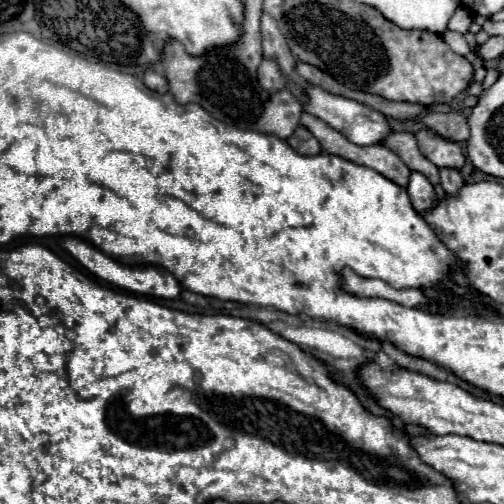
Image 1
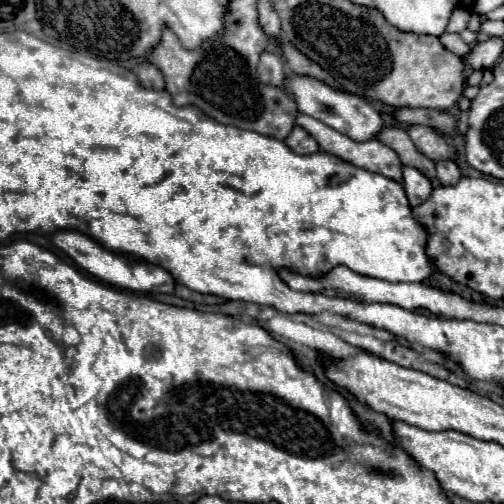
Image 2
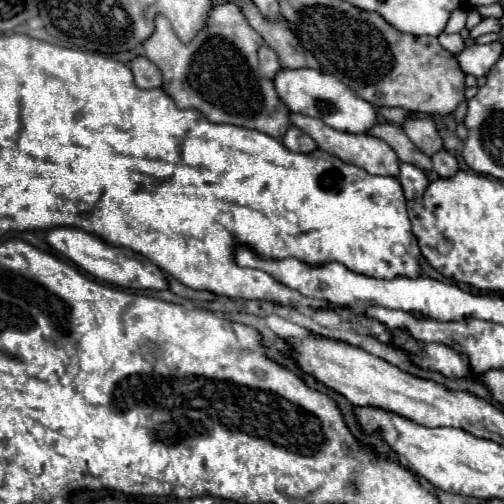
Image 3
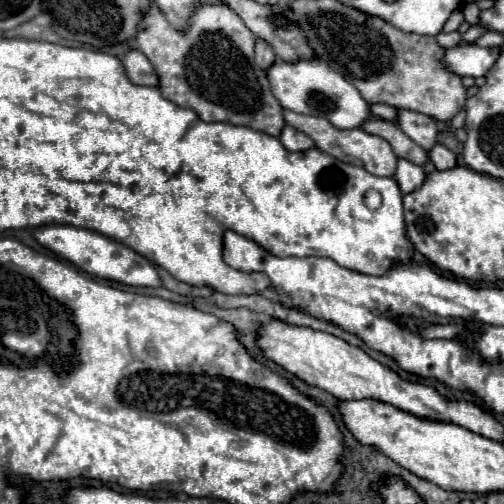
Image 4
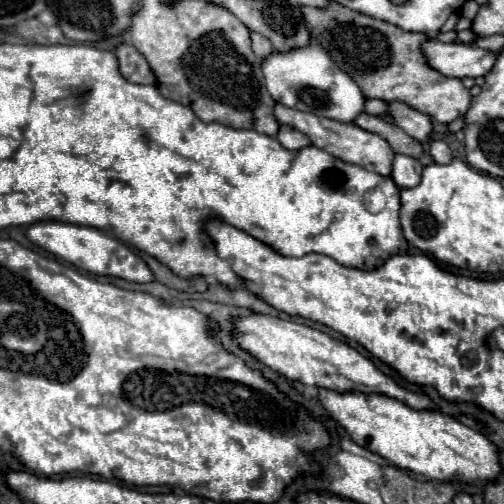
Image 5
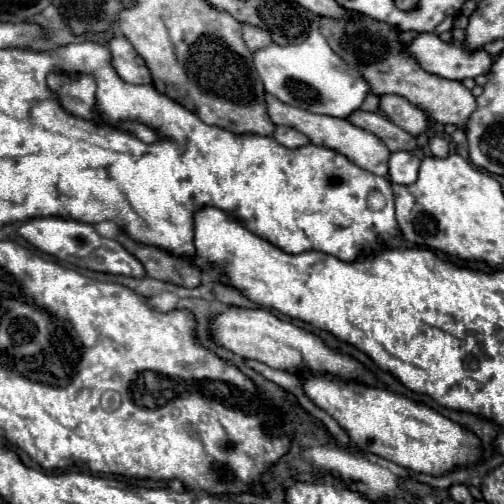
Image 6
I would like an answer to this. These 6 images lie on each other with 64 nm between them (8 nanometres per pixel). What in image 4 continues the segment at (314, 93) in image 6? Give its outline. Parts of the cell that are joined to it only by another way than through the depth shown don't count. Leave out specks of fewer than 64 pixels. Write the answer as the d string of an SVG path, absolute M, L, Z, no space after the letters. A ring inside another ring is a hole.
M320 58L312 62L300 60L296 64L276 62L266 74L274 96L286 110L326 118L340 130L360 128L370 118L370 104L360 96L360 92L356 92L356 88L352 88L352 84L348 84L348 80L344 80L344 76L332 72L332 68L328 68Z

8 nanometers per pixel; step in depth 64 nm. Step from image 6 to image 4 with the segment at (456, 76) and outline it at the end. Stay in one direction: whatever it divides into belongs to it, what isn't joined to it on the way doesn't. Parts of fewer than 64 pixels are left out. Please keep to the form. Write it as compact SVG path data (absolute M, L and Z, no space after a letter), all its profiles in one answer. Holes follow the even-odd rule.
M460 44L456 48L446 50L444 64L450 72L458 76L486 76L486 72L492 68L492 64L498 60L500 48L480 48L476 44Z

